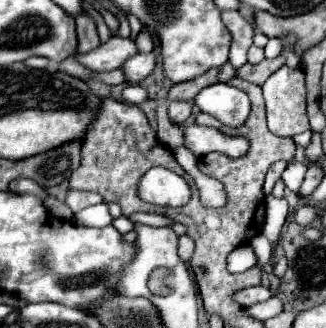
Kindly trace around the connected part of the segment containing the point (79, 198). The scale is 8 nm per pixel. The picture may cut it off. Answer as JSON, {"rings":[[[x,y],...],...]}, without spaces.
{"rings":[[[68,190],[66,194],[66,204],[72,208],[72,212],[80,212],[86,206],[92,204],[100,204],[102,196],[94,194],[94,192],[84,192],[84,190]]]}

